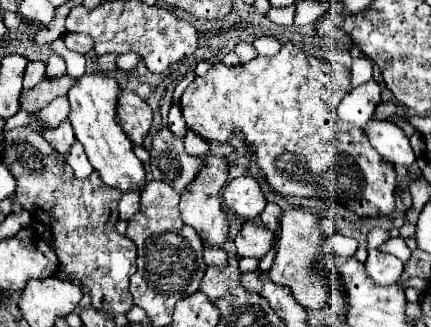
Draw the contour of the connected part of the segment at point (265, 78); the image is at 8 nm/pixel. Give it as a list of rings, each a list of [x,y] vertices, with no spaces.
[[[286,43],[274,57],[256,57],[238,67],[212,65],[204,77],[196,77],[186,87],[180,107],[188,129],[208,141],[226,143],[234,137],[234,129],[240,131],[256,153],[258,167],[264,171],[268,185],[276,193],[326,199],[330,205],[344,205],[360,217],[388,217],[396,211],[396,171],[378,155],[362,129],[338,117],[338,103],[350,89],[350,69],[338,63],[326,63],[322,57],[306,55],[300,47]]]

